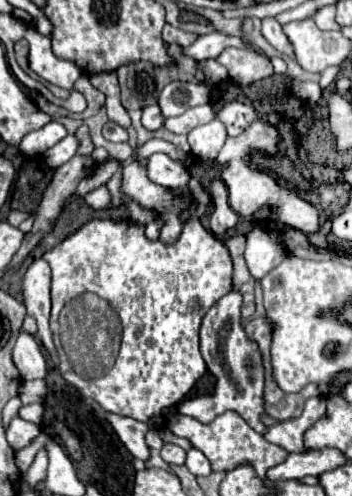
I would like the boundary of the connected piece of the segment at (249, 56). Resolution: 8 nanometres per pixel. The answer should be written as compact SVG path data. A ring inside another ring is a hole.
M229 47L221 53L221 57L217 61L221 65L225 65L229 71L229 77L241 85L251 85L259 79L273 75L273 67L271 67L269 57L265 57L257 51Z

